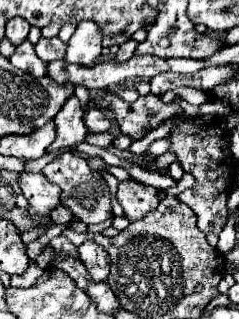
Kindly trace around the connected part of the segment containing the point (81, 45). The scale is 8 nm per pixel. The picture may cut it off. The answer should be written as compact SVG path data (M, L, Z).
M93 21L79 23L77 31L67 43L65 59L67 63L79 63L79 65L95 65L95 61L101 57L101 33L99 27Z

